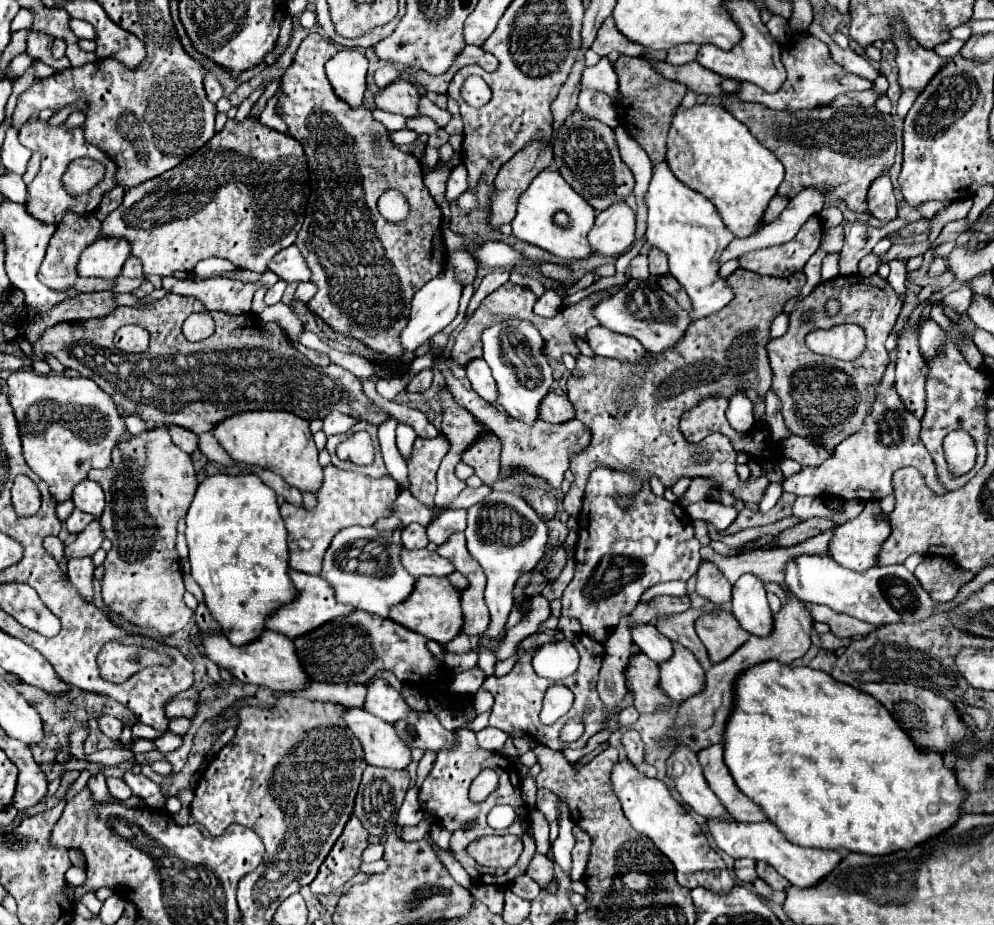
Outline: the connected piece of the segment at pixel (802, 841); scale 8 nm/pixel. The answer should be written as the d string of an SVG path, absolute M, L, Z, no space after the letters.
M764 662L758 664L744 674L740 674L736 682L736 704L732 710L732 716L724 730L724 762L730 764L730 774L736 782L736 786L758 806L762 806L762 812L766 818L786 834L786 840L798 844L798 846L810 846L810 848L824 848L824 850L848 850L848 852L860 852L868 856L884 856L896 850L910 850L918 844L928 842L932 836L938 836L946 832L962 814L962 804L966 800L966 790L958 786L956 774L944 766L942 754L936 750L922 750L918 748L912 738L896 724L896 720L888 714L888 710L866 692L860 692L848 684L836 682L830 674L812 670L806 666L784 666L780 662Z

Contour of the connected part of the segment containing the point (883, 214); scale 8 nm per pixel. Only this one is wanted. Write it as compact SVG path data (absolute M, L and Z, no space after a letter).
M884 174L874 180L868 192L868 210L878 220L894 220L896 218L896 198L892 192L892 182Z

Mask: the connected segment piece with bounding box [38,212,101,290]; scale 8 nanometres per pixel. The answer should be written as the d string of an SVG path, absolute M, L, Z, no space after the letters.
M68 212L63 217L62 222L58 224L58 228L56 228L56 232L48 244L46 258L44 258L40 272L38 272L38 280L52 290L66 290L68 286L72 286L72 282L78 277L76 272L78 258L84 252L84 248L90 246L97 239L100 228L101 222L94 217L94 214L80 215Z

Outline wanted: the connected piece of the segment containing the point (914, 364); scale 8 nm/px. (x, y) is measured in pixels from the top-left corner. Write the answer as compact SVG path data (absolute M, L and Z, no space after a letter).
M918 332L898 334L898 360L896 360L896 390L906 408L922 418L926 410L926 360L918 346Z

